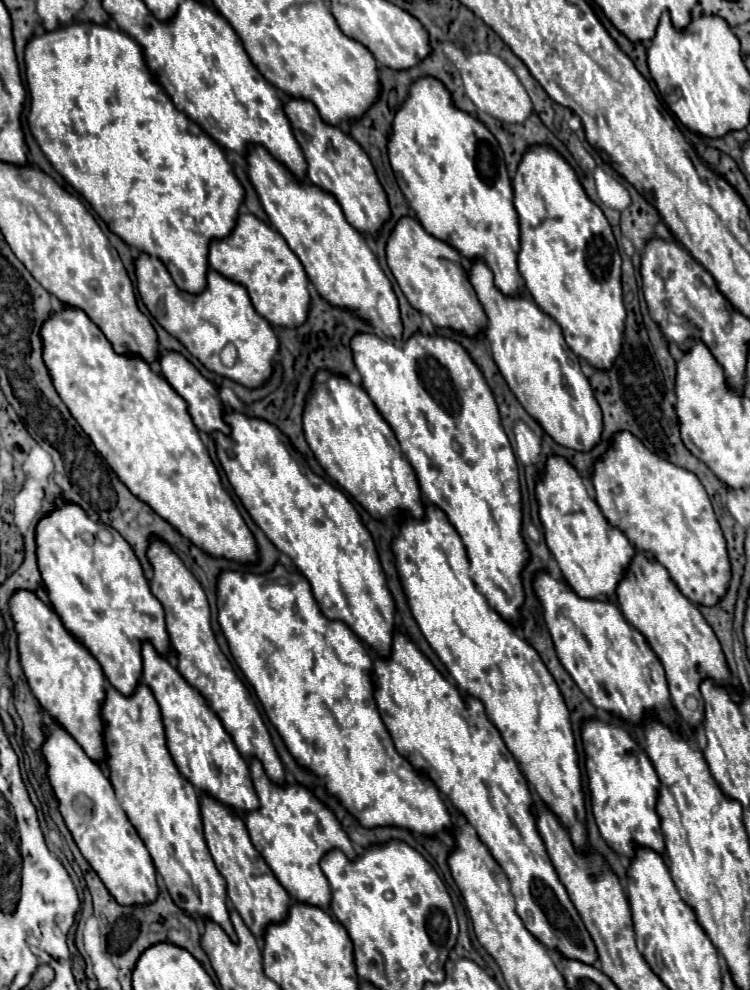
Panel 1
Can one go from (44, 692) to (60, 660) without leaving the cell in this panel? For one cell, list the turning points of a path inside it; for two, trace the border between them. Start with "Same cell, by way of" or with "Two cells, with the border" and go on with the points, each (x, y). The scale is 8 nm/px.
Same cell, by way of (55, 679)

